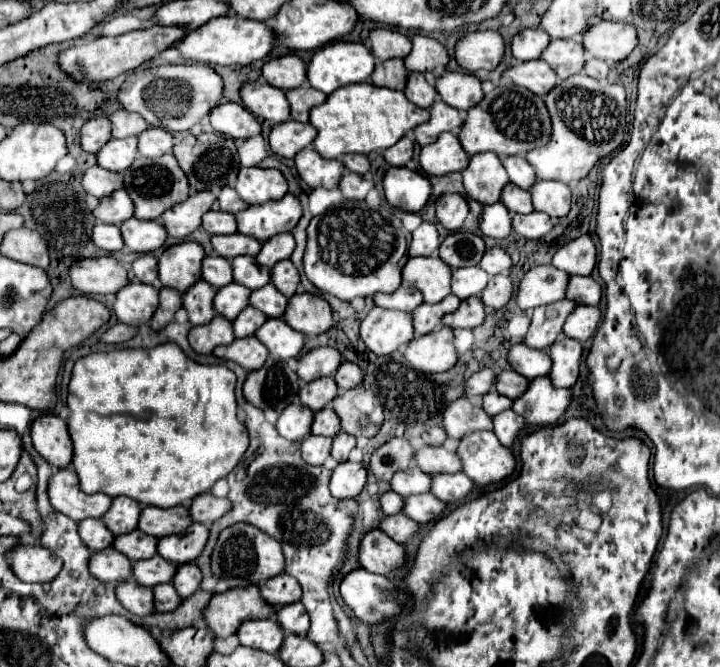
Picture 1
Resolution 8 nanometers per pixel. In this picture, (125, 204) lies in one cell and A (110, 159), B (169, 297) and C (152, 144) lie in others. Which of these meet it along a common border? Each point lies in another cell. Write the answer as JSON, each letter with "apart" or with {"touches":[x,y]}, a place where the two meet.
{"A":"apart","B":"apart","C":"apart"}

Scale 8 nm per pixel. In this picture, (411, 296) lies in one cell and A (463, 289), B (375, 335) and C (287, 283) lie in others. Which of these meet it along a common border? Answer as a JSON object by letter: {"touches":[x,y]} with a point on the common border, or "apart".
{"A":"apart","B":{"touches":[393,309]},"C":"apart"}

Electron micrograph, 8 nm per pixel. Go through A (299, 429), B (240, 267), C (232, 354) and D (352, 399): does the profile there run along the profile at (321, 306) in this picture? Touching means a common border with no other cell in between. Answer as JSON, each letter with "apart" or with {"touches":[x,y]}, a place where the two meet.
{"A":"apart","B":"apart","C":"apart","D":"apart"}

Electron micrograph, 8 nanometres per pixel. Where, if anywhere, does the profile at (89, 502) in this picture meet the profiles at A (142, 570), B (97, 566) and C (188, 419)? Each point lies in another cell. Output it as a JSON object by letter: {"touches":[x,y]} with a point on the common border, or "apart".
{"A":"apart","B":"apart","C":{"touches":[83,490]}}

